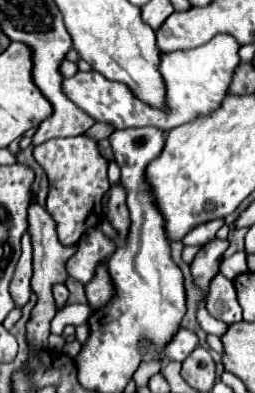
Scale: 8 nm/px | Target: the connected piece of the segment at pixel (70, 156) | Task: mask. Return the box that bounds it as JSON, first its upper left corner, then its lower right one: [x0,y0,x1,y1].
[35,135,111,245]

